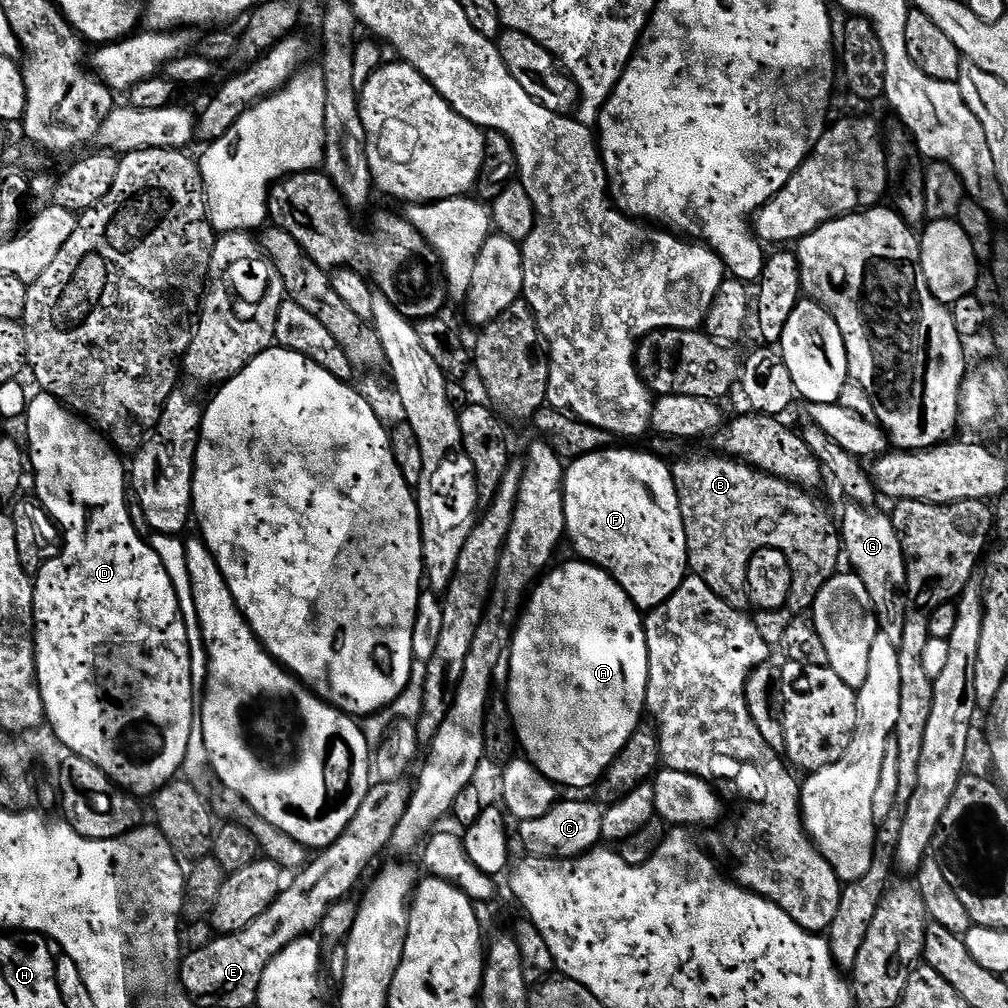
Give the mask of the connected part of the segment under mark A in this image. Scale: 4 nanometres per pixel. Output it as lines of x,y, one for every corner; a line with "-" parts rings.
579,558
573,559
573,561
573,564
564,564
561,568
553,567
531,589
530,595
527,597
526,607
519,624
516,625
516,632
512,636
512,646
506,657
506,672
508,668
506,699
508,709
512,711
514,732
518,737
518,744
523,755
536,765
536,769
547,780
560,786
565,784
568,788
588,788
592,783
593,787
603,777
608,767
614,762
616,755
623,750
628,739
634,734
634,730
639,728
642,723
642,717
646,712
644,703
646,702
646,686
648,685
648,651
646,650
646,634
644,633
644,616
640,609
632,605
631,598
625,594
618,581
609,572
603,572
594,564

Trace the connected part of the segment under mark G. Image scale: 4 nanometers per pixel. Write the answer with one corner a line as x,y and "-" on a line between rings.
849,503
842,520
842,548
851,571
862,578
866,590
876,607
880,630
891,640
899,641
904,630
904,619
908,617
909,603
906,599
908,587
908,562
900,545
900,535
892,525
891,515
874,512
871,507

